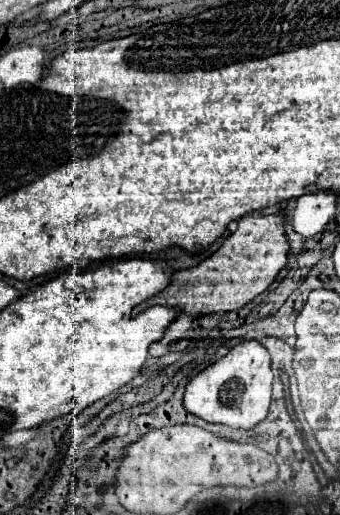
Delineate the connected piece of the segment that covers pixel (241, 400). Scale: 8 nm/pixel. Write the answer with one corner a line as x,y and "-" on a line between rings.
244,341
228,351
220,361
198,373
184,393
184,407
188,413
208,421
222,423
234,429
252,429
266,419
272,395
270,353
258,341

